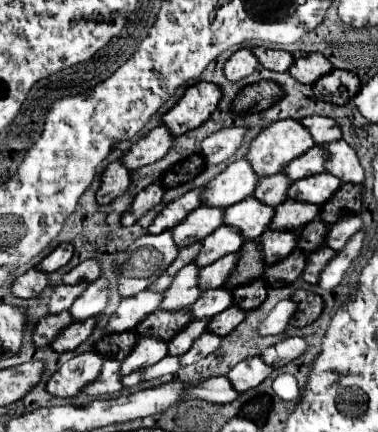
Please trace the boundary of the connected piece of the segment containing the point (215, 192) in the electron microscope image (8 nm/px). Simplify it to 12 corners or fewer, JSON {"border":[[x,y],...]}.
{"border":[[250,161],[230,163],[204,187],[204,203],[230,207],[258,185]]}

